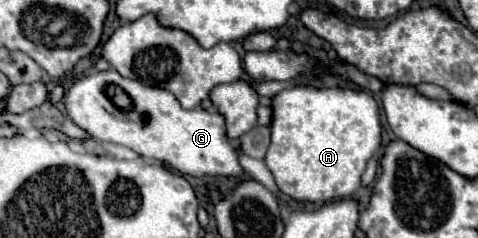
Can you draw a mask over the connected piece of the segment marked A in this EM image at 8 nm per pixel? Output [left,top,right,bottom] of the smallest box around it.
[265,85,381,203]

